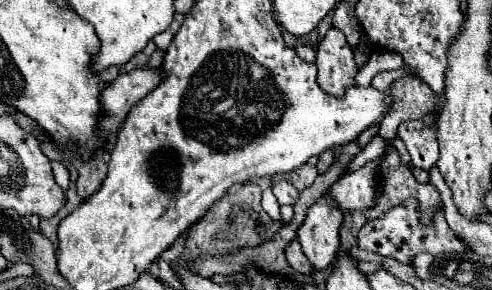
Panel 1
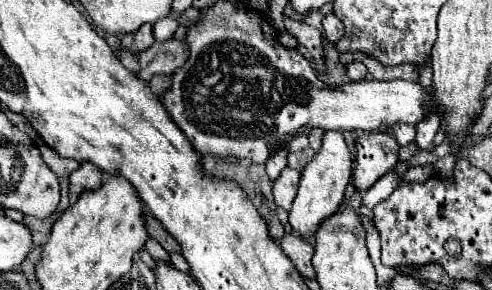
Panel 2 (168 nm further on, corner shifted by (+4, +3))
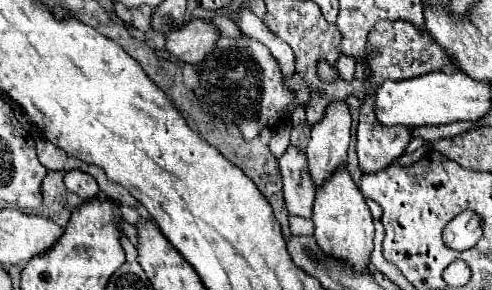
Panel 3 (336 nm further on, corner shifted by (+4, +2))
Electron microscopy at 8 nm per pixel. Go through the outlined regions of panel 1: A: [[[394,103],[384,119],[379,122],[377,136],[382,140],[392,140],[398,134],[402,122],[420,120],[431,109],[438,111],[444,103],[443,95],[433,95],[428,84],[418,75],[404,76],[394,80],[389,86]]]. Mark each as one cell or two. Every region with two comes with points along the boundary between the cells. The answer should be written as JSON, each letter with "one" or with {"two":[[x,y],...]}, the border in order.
{"A":"one"}

